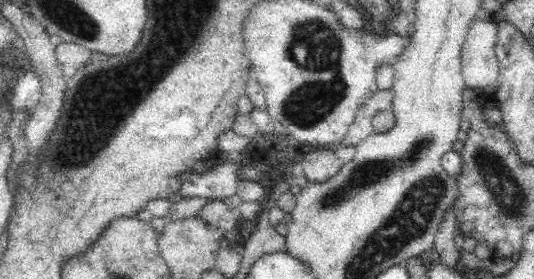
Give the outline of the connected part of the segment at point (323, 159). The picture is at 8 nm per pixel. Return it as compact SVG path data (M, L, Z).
M335 147L319 148L305 153L301 160L302 170L310 182L324 182L332 178L343 166Z

